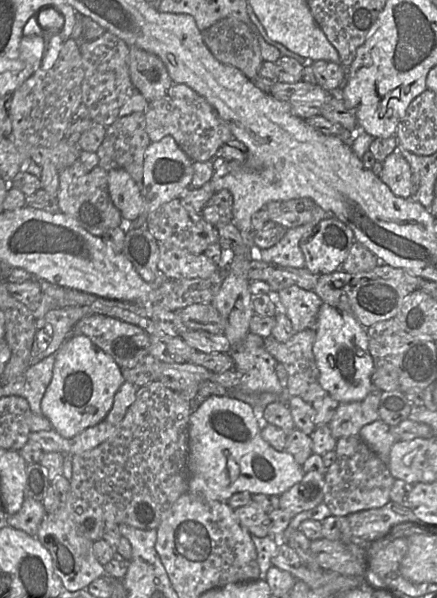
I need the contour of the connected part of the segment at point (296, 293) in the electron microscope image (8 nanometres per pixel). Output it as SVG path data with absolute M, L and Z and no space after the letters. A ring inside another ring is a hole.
M290 286L277 292L273 291L273 293L270 294L275 296L277 307L282 307L285 310L285 313L296 333L304 331L314 325L317 312L324 303L314 291L305 290L298 286Z

